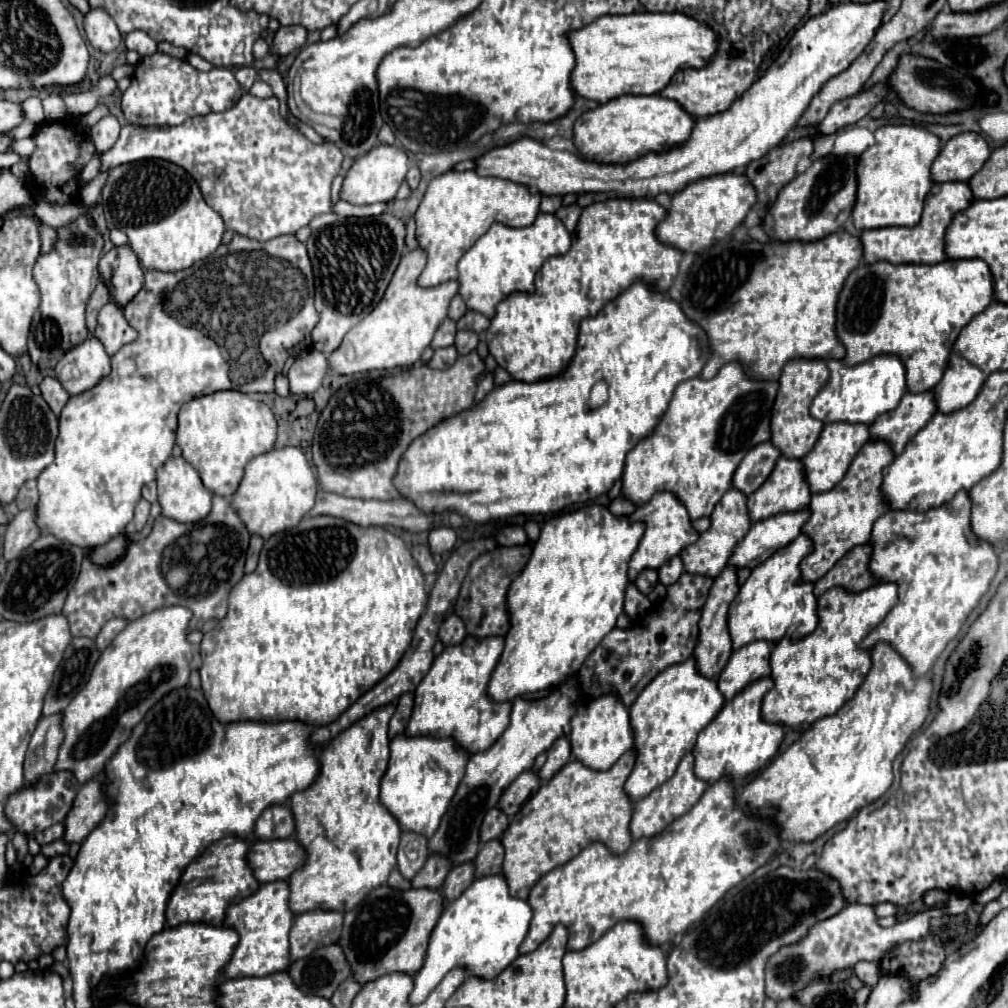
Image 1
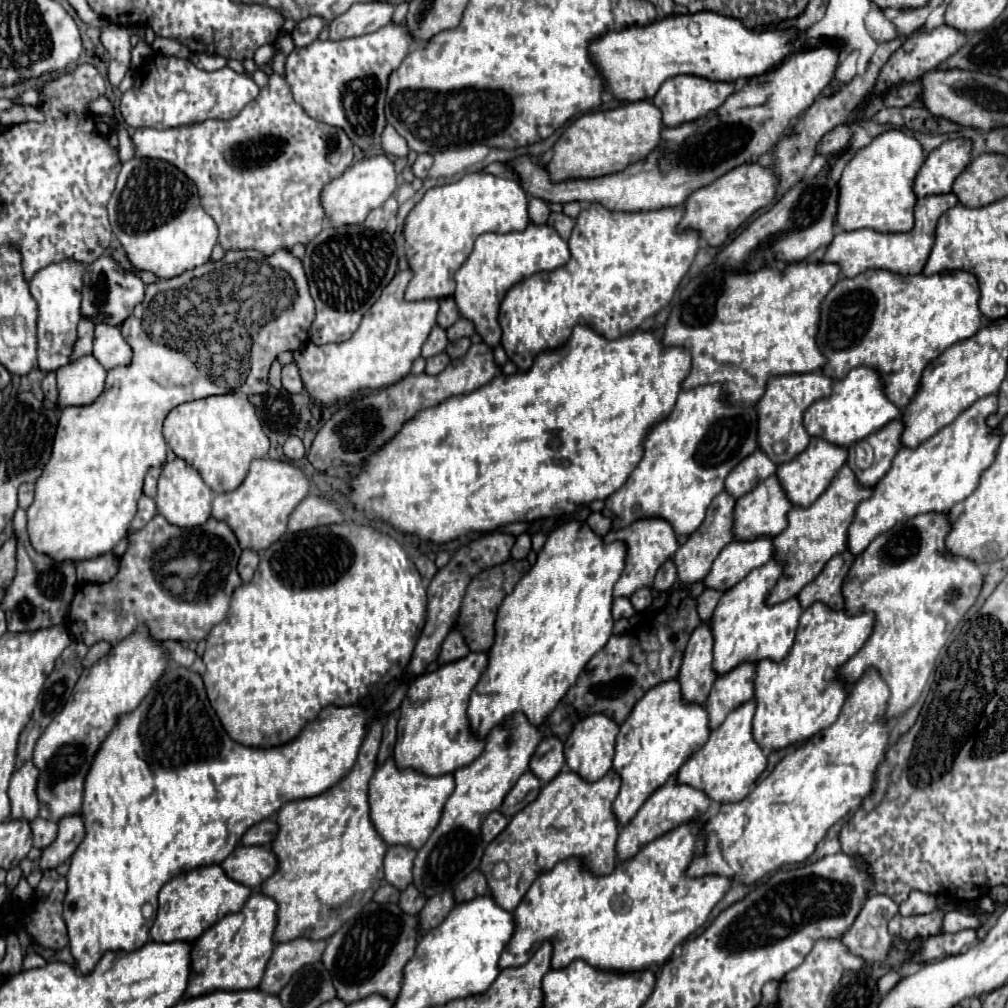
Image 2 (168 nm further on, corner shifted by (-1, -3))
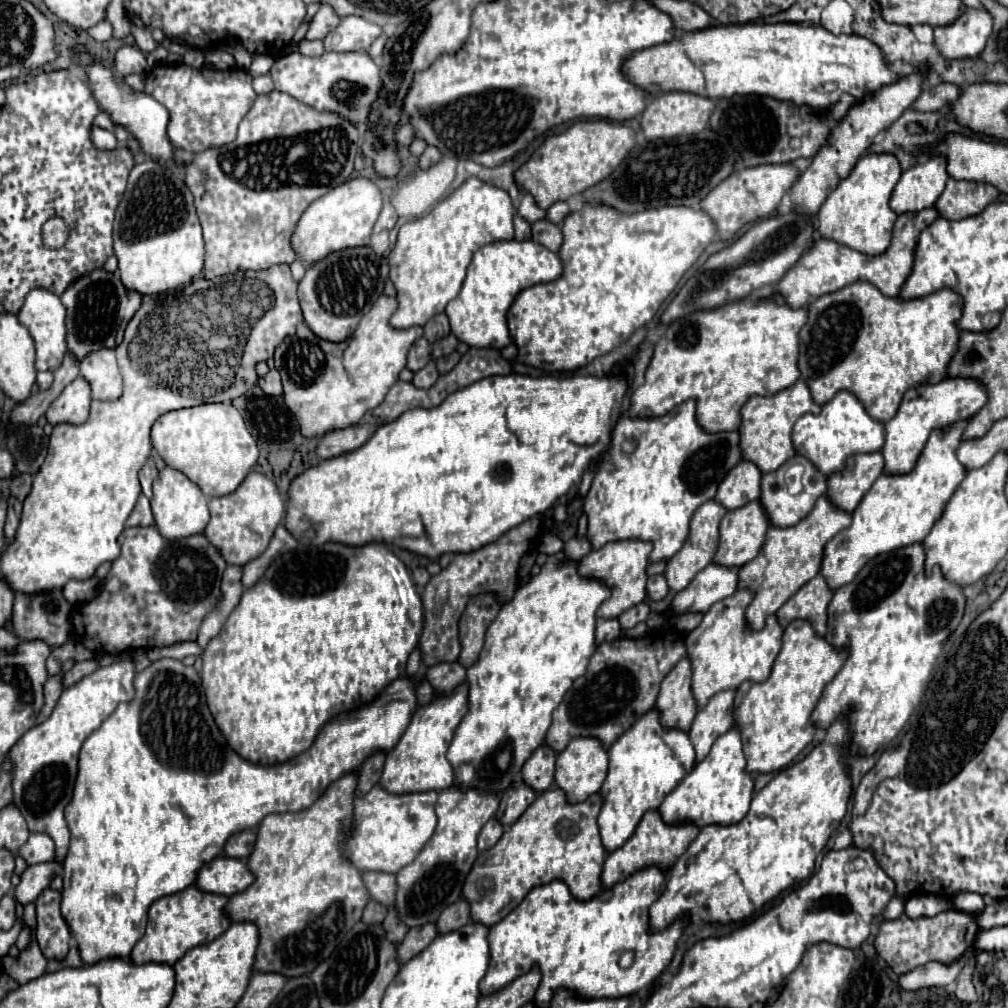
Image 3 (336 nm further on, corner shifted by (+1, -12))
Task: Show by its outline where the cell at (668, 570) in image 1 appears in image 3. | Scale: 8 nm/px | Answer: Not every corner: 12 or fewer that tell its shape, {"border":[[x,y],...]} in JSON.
{"border":[[664,574],[648,578],[646,592],[652,600],[668,594]]}

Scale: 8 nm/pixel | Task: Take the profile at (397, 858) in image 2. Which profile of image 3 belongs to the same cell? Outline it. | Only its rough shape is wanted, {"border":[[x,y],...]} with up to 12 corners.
{"border":[[364,872],[370,896],[396,904],[396,874]]}

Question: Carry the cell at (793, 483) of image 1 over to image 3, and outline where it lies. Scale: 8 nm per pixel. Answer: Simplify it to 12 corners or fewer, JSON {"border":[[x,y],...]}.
{"border":[[760,500],[728,510],[714,562],[748,564],[770,520]]}

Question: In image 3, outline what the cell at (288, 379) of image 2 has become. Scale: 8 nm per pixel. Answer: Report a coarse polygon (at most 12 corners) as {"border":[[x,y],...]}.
{"border":[[276,370],[260,378],[260,388],[270,396],[282,396],[282,380]]}

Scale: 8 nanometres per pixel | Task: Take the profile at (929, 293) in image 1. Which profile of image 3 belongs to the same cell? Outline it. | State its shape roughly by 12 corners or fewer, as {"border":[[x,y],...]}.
{"border":[[854,282],[808,304],[800,376],[888,422],[946,378],[962,296]]}

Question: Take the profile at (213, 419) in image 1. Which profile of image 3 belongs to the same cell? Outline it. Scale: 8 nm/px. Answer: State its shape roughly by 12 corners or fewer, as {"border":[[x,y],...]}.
{"border":[[232,402],[162,414],[152,444],[206,496],[232,494],[258,446]]}

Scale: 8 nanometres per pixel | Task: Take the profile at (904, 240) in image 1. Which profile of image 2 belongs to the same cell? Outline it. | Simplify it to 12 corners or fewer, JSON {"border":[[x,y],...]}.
{"border":[[952,193],[918,199],[914,229],[840,231],[820,263],[918,275]]}

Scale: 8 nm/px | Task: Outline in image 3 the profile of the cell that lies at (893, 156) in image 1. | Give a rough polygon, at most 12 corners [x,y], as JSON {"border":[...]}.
{"border":[[866,154],[818,212],[822,238],[866,254],[892,242],[902,176]]}

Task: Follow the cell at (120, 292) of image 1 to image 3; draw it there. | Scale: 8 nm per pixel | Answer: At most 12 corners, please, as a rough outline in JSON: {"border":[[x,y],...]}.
{"border":[[96,268],[62,294],[68,352],[116,348],[142,304]]}

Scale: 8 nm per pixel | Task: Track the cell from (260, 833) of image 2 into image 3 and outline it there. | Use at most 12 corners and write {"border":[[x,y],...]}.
{"border":[[254,830],[234,834],[226,856],[246,860],[256,842]]}

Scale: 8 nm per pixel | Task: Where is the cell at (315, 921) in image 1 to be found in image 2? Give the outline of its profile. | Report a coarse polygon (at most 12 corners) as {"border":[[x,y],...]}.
{"border":[[294,939],[272,951],[258,989],[276,995],[326,941]]}

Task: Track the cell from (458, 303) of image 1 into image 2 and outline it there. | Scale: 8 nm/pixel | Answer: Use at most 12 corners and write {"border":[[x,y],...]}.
{"border":[[452,297],[440,301],[436,323],[448,329],[460,319]]}

